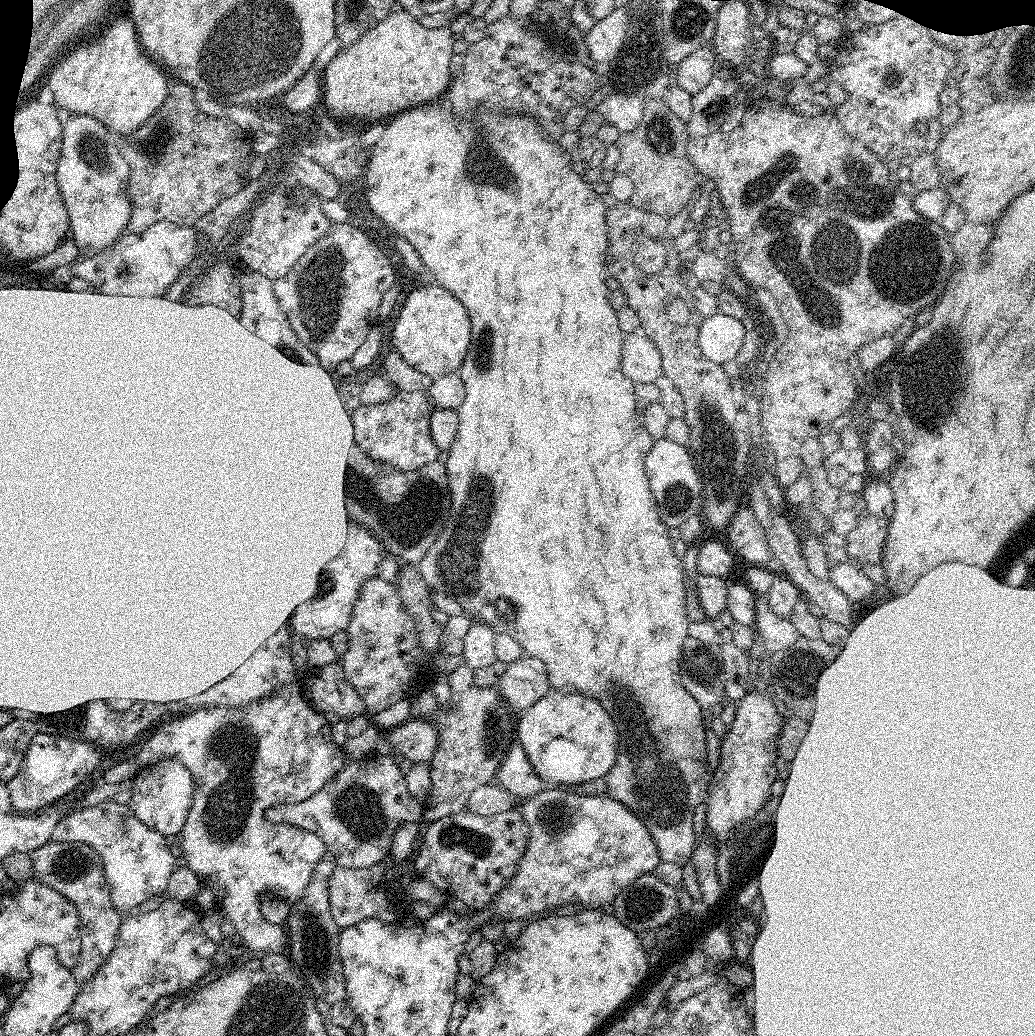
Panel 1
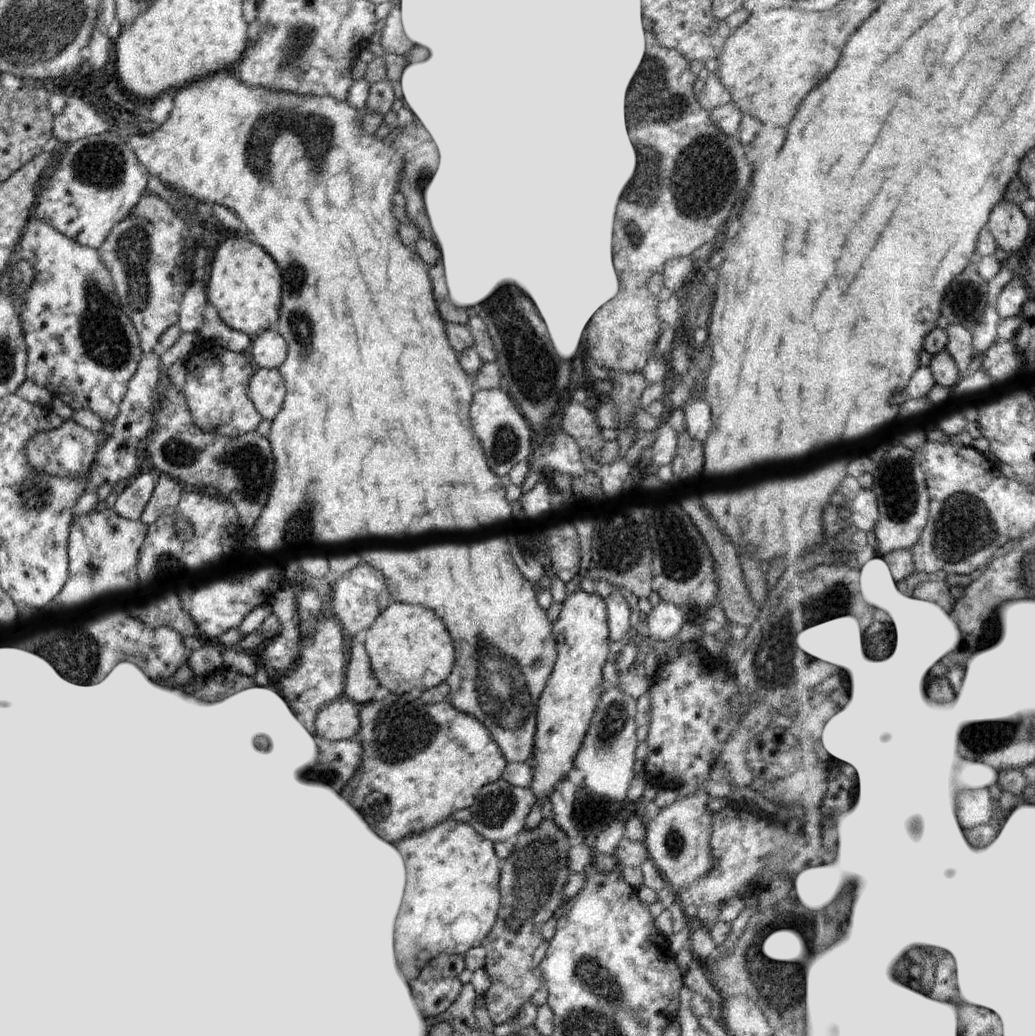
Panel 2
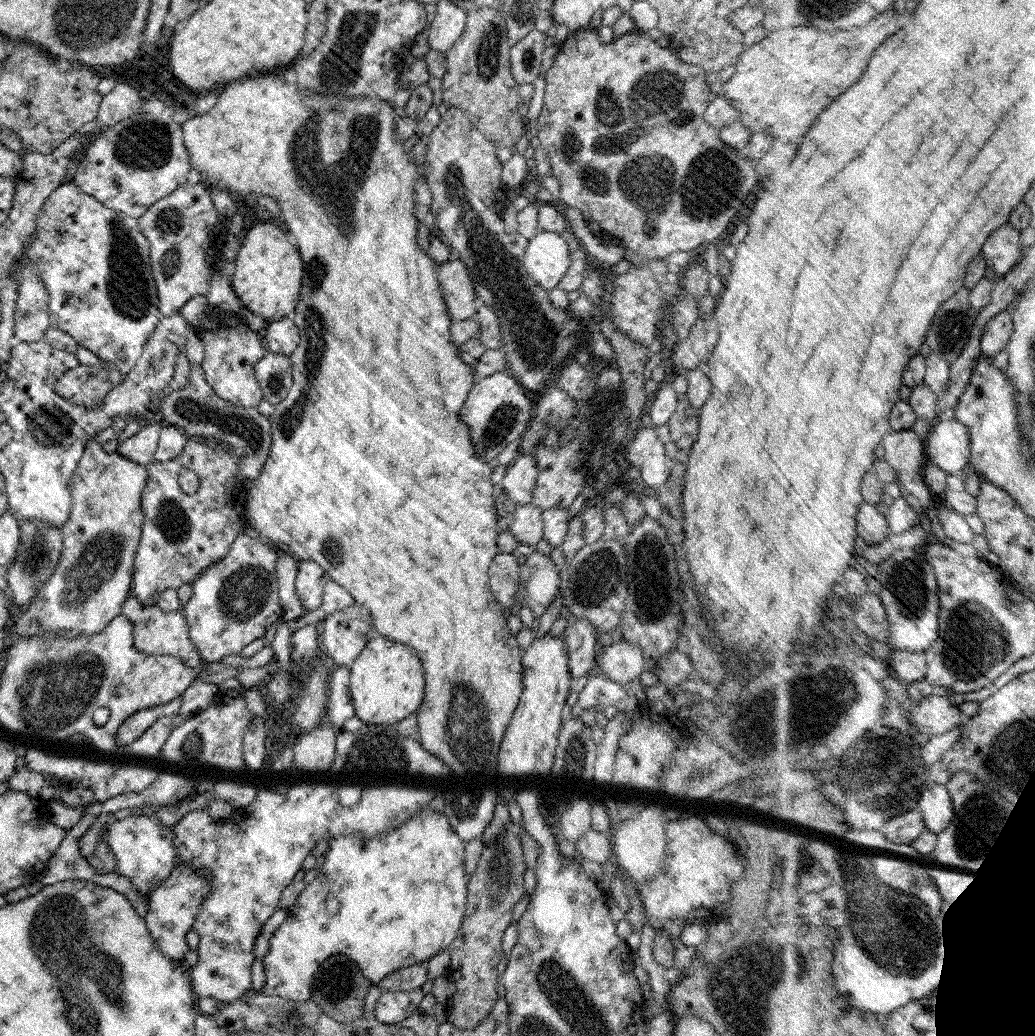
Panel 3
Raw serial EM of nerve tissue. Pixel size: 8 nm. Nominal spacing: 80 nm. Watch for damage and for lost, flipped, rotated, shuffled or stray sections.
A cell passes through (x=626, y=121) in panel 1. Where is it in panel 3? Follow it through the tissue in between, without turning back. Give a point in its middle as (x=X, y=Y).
(x=451, y=22)

